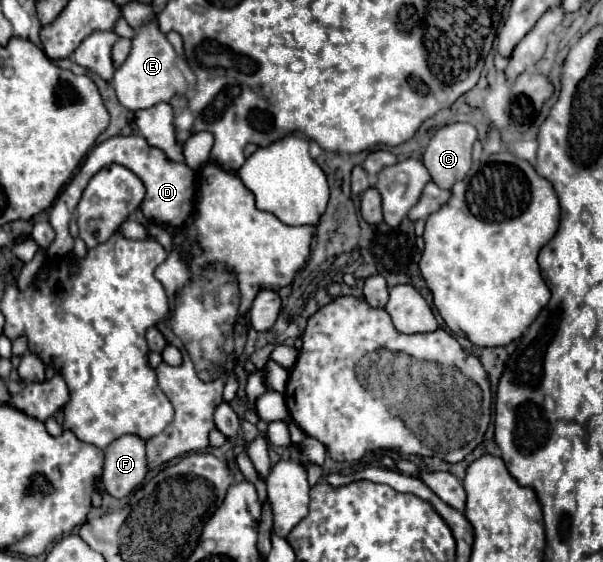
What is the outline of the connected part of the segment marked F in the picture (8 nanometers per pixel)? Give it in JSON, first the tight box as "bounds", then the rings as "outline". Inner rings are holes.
{"bounds":[102,435,146,497],"outline":[[[122,435],[104,449],[102,485],[112,497],[126,497],[146,473],[144,441],[138,435]]]}

